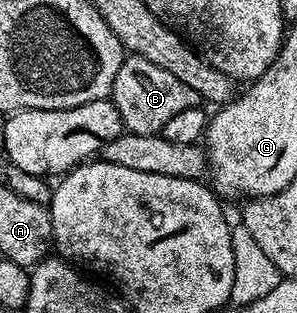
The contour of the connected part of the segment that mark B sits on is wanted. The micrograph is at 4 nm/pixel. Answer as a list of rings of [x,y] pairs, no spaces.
[[[135,55],[125,56],[124,62],[118,67],[110,100],[125,130],[138,135],[159,134],[173,115],[186,111],[186,107],[200,105],[202,101],[194,87],[186,87],[186,83],[182,83],[182,79],[174,79],[170,71],[162,71],[162,67],[154,67],[154,63]]]

